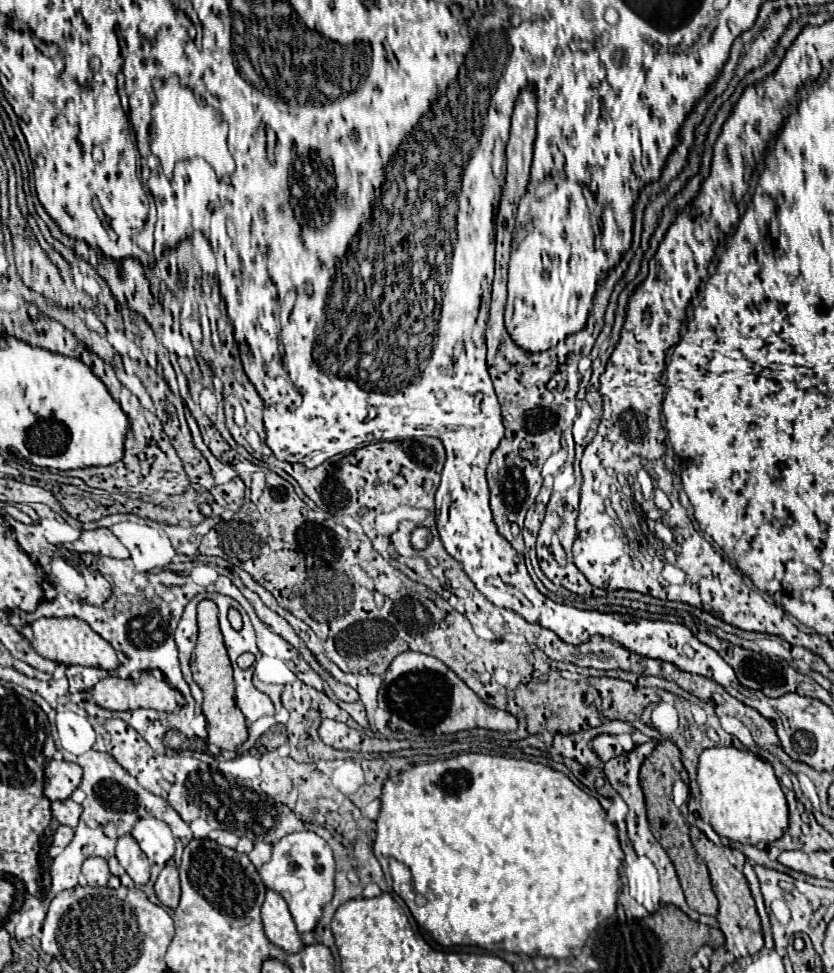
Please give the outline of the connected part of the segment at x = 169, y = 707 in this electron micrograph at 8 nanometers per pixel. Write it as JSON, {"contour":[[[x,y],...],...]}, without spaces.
{"contour":[[[144,671],[139,680],[123,680],[119,676],[107,676],[93,686],[91,698],[95,704],[107,710],[135,710],[153,708],[161,712],[175,712],[175,688],[164,677],[158,679]]]}

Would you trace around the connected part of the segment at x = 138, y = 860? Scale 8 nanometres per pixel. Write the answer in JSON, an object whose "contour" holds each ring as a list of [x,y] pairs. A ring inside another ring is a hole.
{"contour":[[[125,834],[117,842],[117,860],[127,870],[127,874],[135,880],[137,886],[145,884],[149,880],[149,860],[143,856],[143,850],[139,848],[137,840],[131,834]]]}

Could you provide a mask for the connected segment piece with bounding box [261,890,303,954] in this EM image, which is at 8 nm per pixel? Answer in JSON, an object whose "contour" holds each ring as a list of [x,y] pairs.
{"contour":[[[267,890],[265,904],[261,908],[261,918],[265,926],[267,938],[283,948],[285,952],[299,952],[303,948],[303,942],[299,938],[299,932],[295,928],[295,922],[289,914],[287,902],[273,890]]]}

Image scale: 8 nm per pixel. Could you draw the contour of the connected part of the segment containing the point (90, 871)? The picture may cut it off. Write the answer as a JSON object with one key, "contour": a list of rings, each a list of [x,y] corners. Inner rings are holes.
{"contour":[[[87,858],[83,862],[83,876],[89,886],[107,886],[109,882],[109,866],[103,858]]]}

